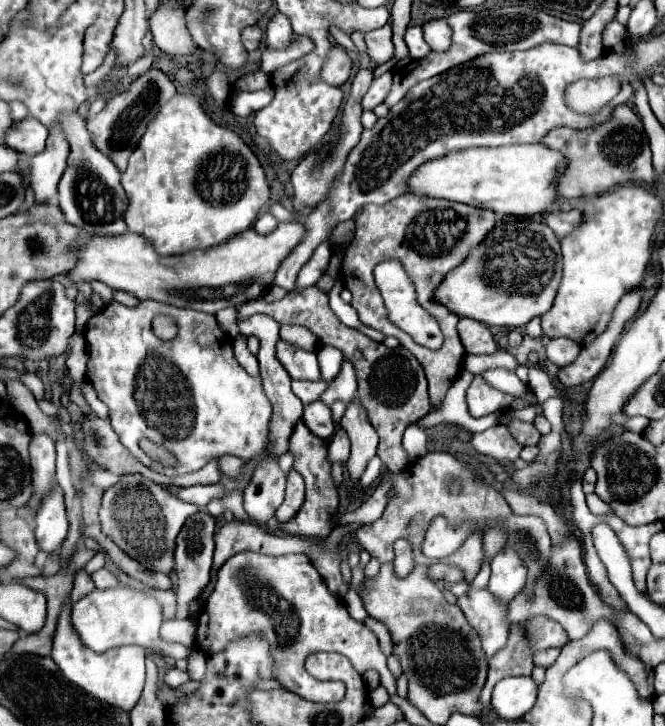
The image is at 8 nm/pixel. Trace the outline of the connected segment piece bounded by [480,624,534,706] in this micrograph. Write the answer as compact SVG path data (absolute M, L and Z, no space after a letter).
M512 624L506 648L502 648L488 664L488 678L480 692L480 704L486 706L490 702L492 688L498 680L506 676L530 676L532 668L532 650L528 650L528 642L524 642L524 634L520 634L520 624Z

